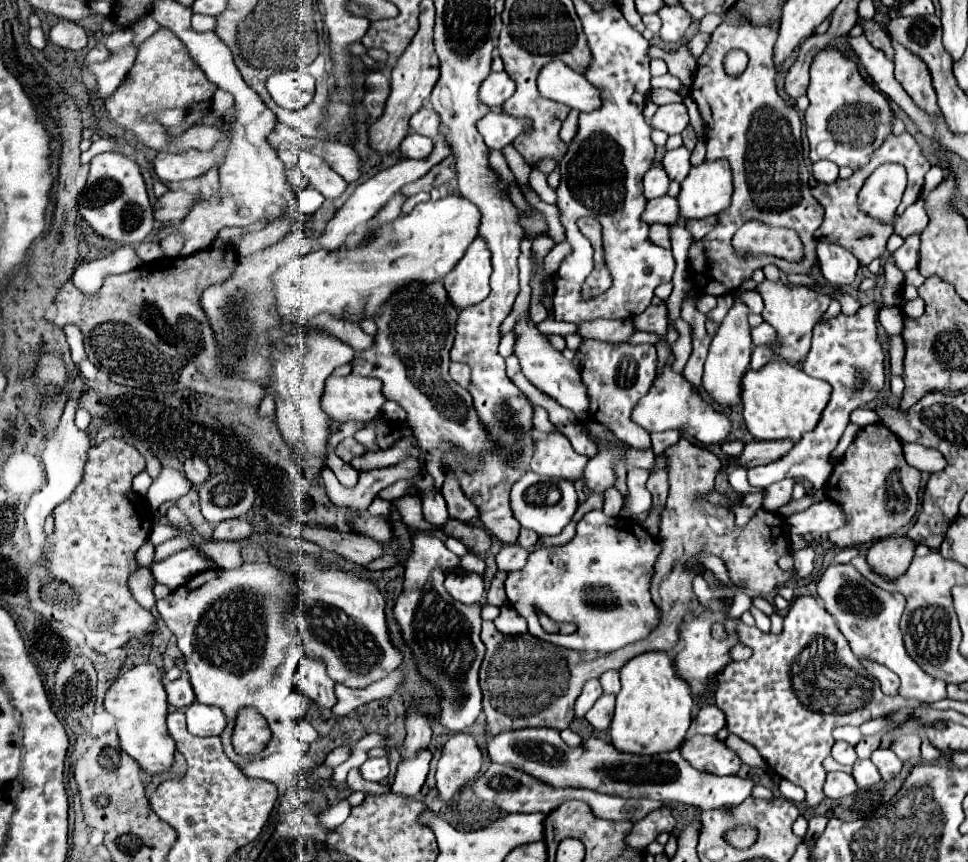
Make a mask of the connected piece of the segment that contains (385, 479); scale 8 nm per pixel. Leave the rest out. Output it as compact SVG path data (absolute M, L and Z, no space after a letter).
M328 466L322 468L320 476L322 476L328 498L338 508L356 512L356 510L366 510L370 506L370 502L374 500L374 496L382 488L394 484L400 478L412 478L414 476L412 472L416 472L416 470L402 470L400 466L384 468L384 470L378 470L378 472L362 472L360 480L358 480L358 484L354 488L346 488L346 486L340 484L338 478L334 476L334 472Z

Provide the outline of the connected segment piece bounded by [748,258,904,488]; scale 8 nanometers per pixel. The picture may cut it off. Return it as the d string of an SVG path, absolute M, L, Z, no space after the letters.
M888 258L884 268L884 286L880 290L882 302L866 304L862 306L856 314L846 316L838 314L826 322L818 322L814 326L814 336L812 336L812 348L802 364L804 372L814 378L822 378L832 386L832 398L822 412L822 418L818 422L818 428L814 432L808 432L802 436L800 442L794 444L794 448L782 456L782 460L776 460L774 464L766 466L754 466L748 470L748 482L752 486L768 486L772 482L778 482L782 478L808 478L812 486L824 486L830 478L832 464L830 464L830 454L834 452L844 428L850 422L850 412L856 408L866 406L872 402L878 392L884 388L884 350L882 344L878 342L878 310L882 306L894 306L898 298L902 296L902 286L904 286L904 274L896 266L894 258Z

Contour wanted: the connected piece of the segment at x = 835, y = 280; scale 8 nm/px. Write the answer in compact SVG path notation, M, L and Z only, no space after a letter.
M830 242L818 244L818 260L820 260L820 270L826 282L832 286L852 284L856 270L860 266L852 252L848 252L846 248L838 244L830 244Z

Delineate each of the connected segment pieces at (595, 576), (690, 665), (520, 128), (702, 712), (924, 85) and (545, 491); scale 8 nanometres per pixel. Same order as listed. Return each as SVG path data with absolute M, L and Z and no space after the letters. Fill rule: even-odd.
M594 510L578 522L576 536L568 544L530 552L526 566L518 572L508 574L504 582L506 596L510 604L518 610L518 614L522 614L528 620L528 632L534 638L580 652L612 652L636 640L644 640L660 620L660 610L652 604L650 596L650 578L654 574L654 562L658 554L660 544L638 522L610 518L602 510ZM540 612L554 622L576 624L576 632L568 636L546 634L538 622Z
M728 610L724 612L702 612L702 614L694 614L692 620L688 622L682 622L682 628L680 628L680 638L684 640L684 648L674 656L674 668L678 672L678 676L682 676L690 688L692 688L692 694L694 698L702 698L708 690L708 680L718 672L722 670L726 664L730 664L730 648L734 644L738 644L738 632L736 632L736 626L738 626L738 618L728 618ZM714 622L722 622L728 630L728 640L724 642L718 642L712 638L710 634L710 626Z
M488 112L482 120L478 120L478 132L482 134L484 142L494 148L502 150L504 146L512 144L512 140L530 130L530 120L514 118L502 112Z
M706 704L698 710L696 714L696 732L698 734L718 734L724 726L726 726L726 716L718 706Z
M892 40L892 48L894 48L896 80L902 84L902 88L906 88L906 92L920 108L926 108L926 112L932 114L940 112L936 104L936 92L930 80L930 70L926 68L926 64L896 40Z
M528 472L512 486L510 506L512 506L514 518L522 524L522 528L534 530L540 536L552 536L552 534L560 534L566 528L566 524L572 520L578 508L578 496L574 486L568 480L548 478L548 476Z

